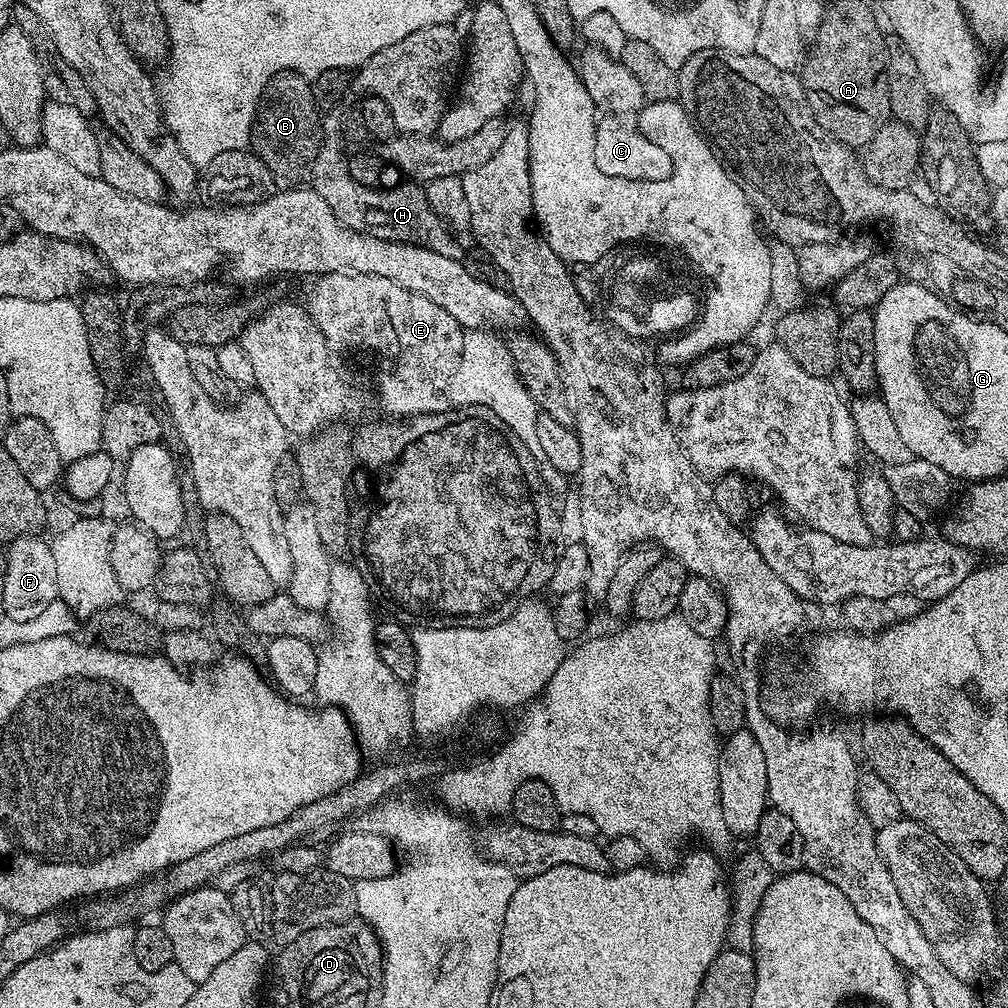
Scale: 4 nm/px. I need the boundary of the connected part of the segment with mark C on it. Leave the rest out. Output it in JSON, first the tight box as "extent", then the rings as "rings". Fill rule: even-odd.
{"extent":[578,47,672,180],"rings":[[[585,47],[578,59],[578,71],[590,98],[596,104],[596,137],[594,162],[602,174],[627,180],[664,180],[672,175],[671,163],[662,161],[662,153],[642,134],[640,111],[646,97],[638,78],[624,65],[623,59],[614,57],[600,48]]]}

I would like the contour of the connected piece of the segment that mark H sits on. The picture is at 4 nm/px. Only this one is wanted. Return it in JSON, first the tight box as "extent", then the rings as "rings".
{"extent":[310,127,462,259],"rings":[[[339,127],[323,133],[320,149],[312,163],[310,186],[330,206],[340,222],[355,232],[364,232],[374,238],[397,240],[403,244],[417,244],[434,250],[434,254],[446,254],[446,258],[461,259],[462,245],[456,239],[448,223],[433,210],[428,193],[419,183],[404,182],[398,188],[367,188],[352,176],[350,159],[344,153],[346,141]]]}

